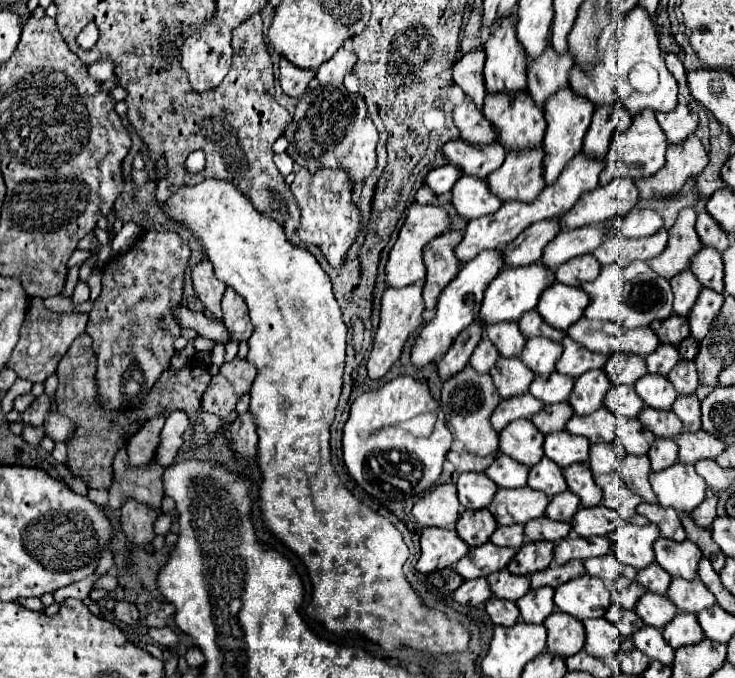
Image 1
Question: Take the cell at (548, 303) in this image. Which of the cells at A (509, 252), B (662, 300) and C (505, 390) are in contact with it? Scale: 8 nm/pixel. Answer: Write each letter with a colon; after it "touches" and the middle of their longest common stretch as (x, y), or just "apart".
A: apart
B: touches (589, 299)
C: apart

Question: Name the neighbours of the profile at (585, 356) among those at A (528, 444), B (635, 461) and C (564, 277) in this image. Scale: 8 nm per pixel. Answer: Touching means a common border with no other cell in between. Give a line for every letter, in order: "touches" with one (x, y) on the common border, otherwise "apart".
A: apart
B: apart
C: apart

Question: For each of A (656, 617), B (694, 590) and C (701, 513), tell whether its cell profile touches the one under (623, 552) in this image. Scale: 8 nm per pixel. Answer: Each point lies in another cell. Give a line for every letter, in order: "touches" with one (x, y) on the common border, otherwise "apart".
A: apart
B: apart
C: apart

